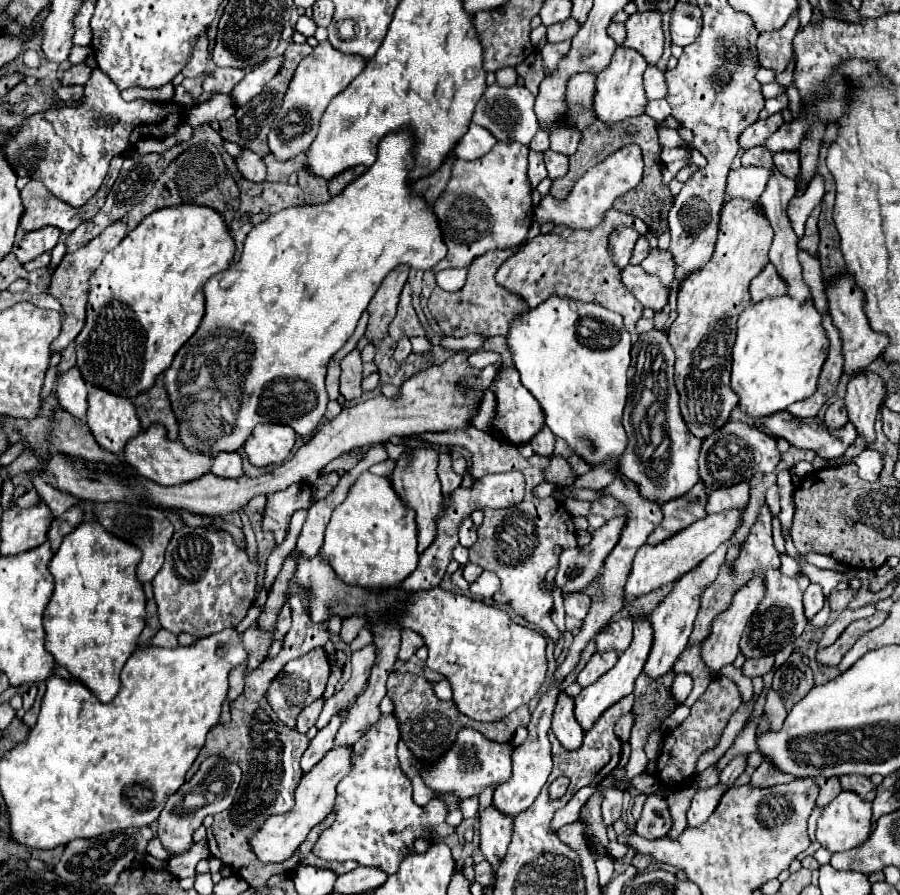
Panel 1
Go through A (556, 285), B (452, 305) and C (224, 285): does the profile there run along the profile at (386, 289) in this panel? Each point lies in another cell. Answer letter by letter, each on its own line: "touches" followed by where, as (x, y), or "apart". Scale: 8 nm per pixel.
A: apart
B: apart
C: touches (383, 281)

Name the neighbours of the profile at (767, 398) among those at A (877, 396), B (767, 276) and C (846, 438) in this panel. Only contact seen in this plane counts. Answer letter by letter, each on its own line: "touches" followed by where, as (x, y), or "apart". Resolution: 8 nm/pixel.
A: apart
B: touches (769, 296)
C: touches (773, 412)

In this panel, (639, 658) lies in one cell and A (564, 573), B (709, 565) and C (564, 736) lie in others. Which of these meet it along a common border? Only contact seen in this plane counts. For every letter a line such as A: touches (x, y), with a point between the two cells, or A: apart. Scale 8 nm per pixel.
A: apart
B: touches (652, 642)
C: touches (575, 716)

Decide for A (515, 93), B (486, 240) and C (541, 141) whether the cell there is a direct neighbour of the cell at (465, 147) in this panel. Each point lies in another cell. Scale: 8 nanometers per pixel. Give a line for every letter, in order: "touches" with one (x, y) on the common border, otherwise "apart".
A: touches (486, 129)
B: touches (480, 157)
C: apart

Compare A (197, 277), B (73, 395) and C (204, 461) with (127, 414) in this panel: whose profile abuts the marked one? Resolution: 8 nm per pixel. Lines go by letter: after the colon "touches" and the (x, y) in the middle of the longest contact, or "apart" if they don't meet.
A: touches (112, 391)
B: touches (87, 401)
C: touches (128, 441)

